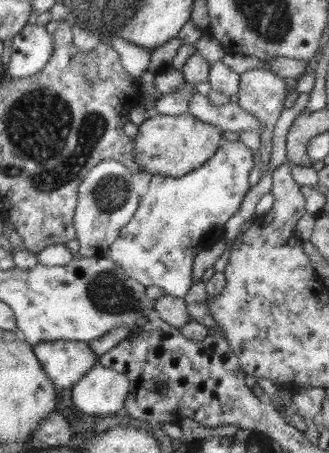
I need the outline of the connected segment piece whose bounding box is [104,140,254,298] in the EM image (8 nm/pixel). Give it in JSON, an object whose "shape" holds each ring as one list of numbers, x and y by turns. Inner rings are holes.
{"shape":[[240,140,232,142,224,142,205,163,202,163,201,167,198,167,192,172,187,172,184,176,173,177,164,175,154,175,149,182,148,191,143,196,139,197,139,205,137,211,133,214,133,217,129,220,129,223,122,228,118,238,112,243,109,251,106,252,104,258,118,264,118,267,122,268,129,277,135,278,140,284,143,284,145,288,148,286,160,286,164,292,172,296,178,296,183,298,186,296,188,290,193,285,192,282,192,267,196,255,200,250,211,250,213,245,223,239,224,224,236,214,236,211,240,208,240,204,246,196,246,193,251,188,249,183,249,172,254,168,254,157,252,157,252,151,244,145]]}

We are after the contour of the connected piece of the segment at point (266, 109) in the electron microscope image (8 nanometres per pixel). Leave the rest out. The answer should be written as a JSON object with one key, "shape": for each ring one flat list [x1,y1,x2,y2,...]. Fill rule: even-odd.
{"shape":[[254,69,239,75,238,104,260,122,259,152,262,162,268,170,272,149,273,131,284,108,284,100,291,88,291,82,278,77,268,69]]}

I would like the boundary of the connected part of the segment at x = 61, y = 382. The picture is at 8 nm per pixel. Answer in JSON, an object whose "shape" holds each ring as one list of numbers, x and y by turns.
{"shape":[[55,340,32,347,42,370,63,389,72,388,100,358,87,341]]}

